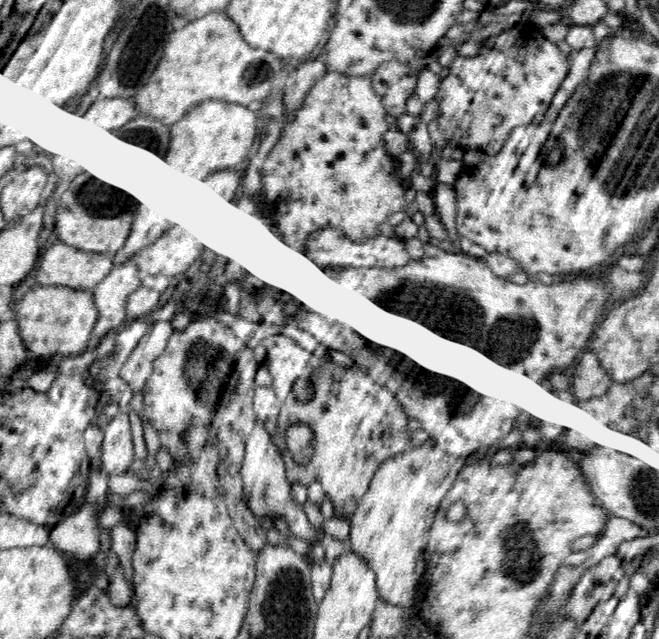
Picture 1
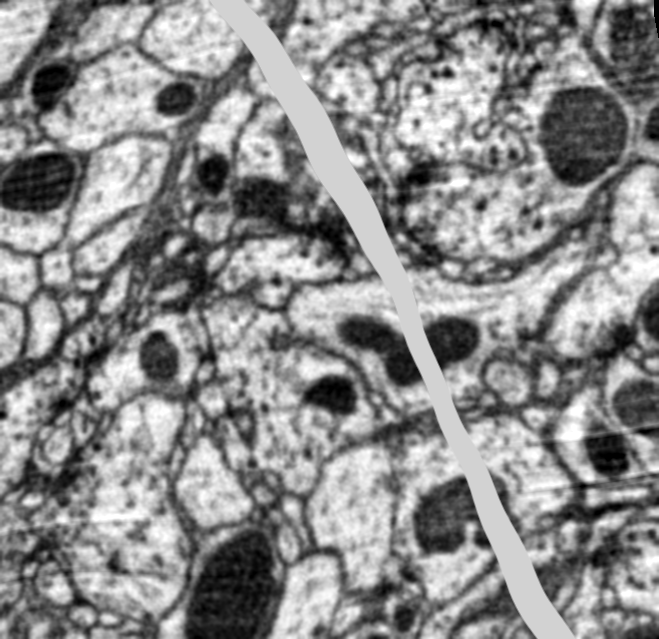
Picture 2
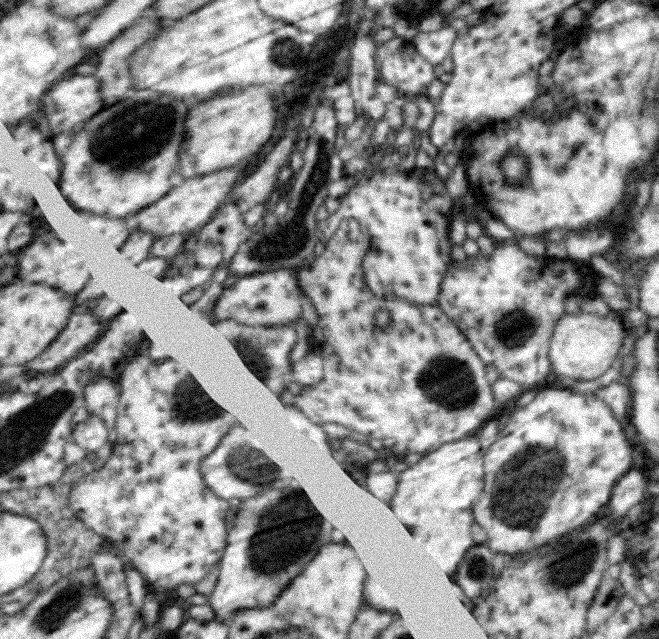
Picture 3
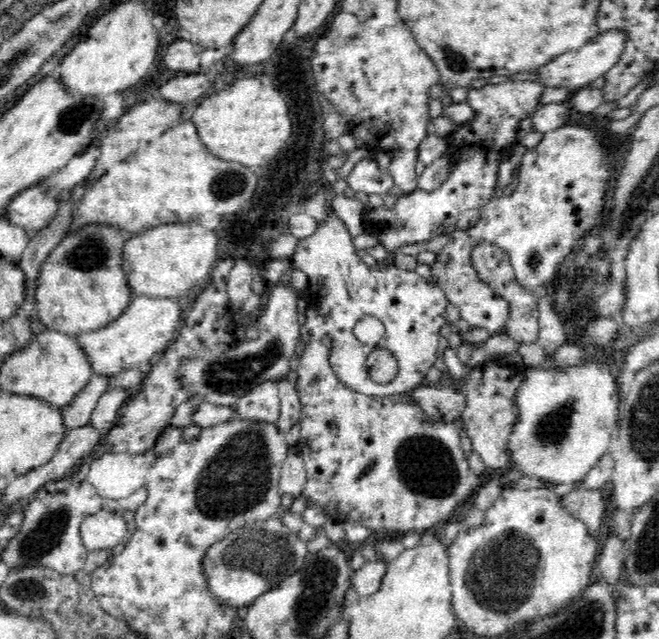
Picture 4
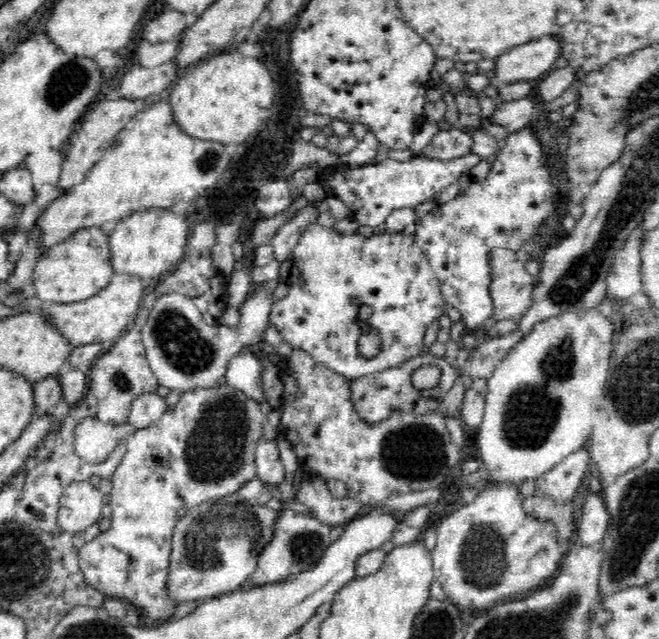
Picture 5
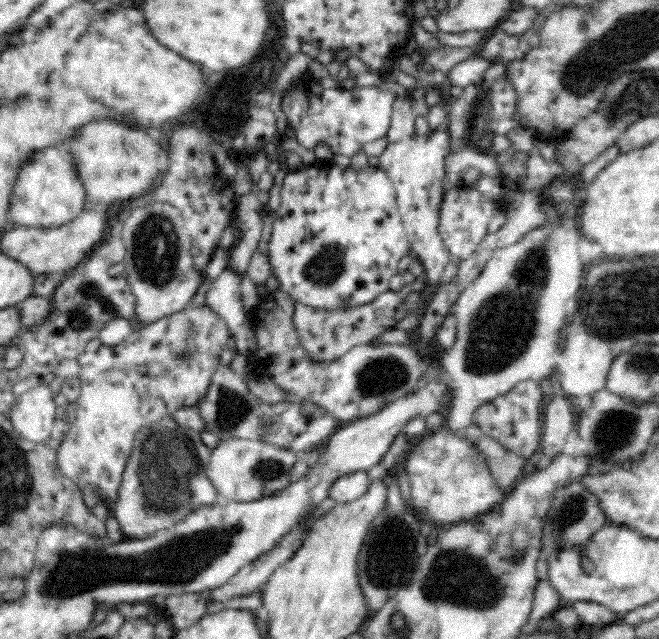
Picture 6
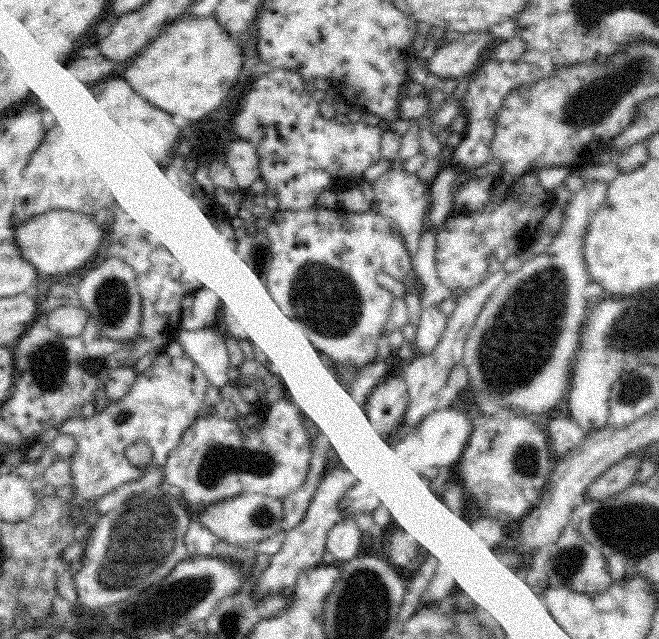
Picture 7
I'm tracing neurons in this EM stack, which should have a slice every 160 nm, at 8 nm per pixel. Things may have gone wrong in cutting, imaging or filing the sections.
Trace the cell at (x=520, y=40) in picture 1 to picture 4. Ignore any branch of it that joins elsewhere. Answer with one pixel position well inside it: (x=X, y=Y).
(x=478, y=147)

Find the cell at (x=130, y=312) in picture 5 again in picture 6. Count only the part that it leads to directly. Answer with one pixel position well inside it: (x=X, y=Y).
(x=47, y=254)

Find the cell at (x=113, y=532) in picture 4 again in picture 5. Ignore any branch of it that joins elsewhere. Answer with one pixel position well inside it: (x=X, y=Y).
(x=81, y=503)

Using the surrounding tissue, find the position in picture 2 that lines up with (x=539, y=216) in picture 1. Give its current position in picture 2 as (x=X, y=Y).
(x=500, y=210)

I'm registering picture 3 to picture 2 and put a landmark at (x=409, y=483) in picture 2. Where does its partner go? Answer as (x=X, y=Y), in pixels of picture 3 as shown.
(x=509, y=456)

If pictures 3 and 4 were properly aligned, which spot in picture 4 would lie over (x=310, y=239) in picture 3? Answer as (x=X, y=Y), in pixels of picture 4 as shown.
(x=297, y=348)

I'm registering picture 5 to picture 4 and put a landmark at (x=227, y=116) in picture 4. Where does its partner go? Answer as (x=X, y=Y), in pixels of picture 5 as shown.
(x=221, y=83)

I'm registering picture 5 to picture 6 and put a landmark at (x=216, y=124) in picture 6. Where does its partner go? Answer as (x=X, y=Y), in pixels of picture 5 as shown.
(x=217, y=207)

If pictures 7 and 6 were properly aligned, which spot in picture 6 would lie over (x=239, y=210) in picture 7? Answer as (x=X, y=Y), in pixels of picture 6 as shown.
(x=248, y=177)

